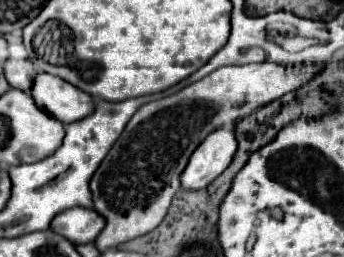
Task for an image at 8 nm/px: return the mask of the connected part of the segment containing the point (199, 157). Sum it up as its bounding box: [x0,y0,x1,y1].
[182,127,238,189]

